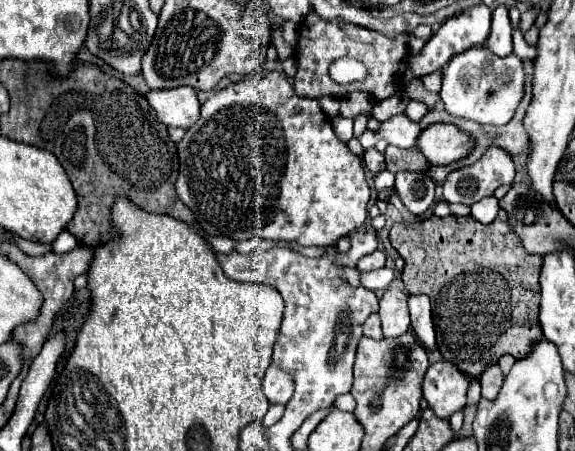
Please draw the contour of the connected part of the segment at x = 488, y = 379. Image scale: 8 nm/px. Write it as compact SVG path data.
M491 365L487 367L487 371L481 375L481 387L483 387L483 397L487 401L495 401L497 399L497 393L501 391L501 385L505 381L505 375L503 371L499 369L499 365Z

